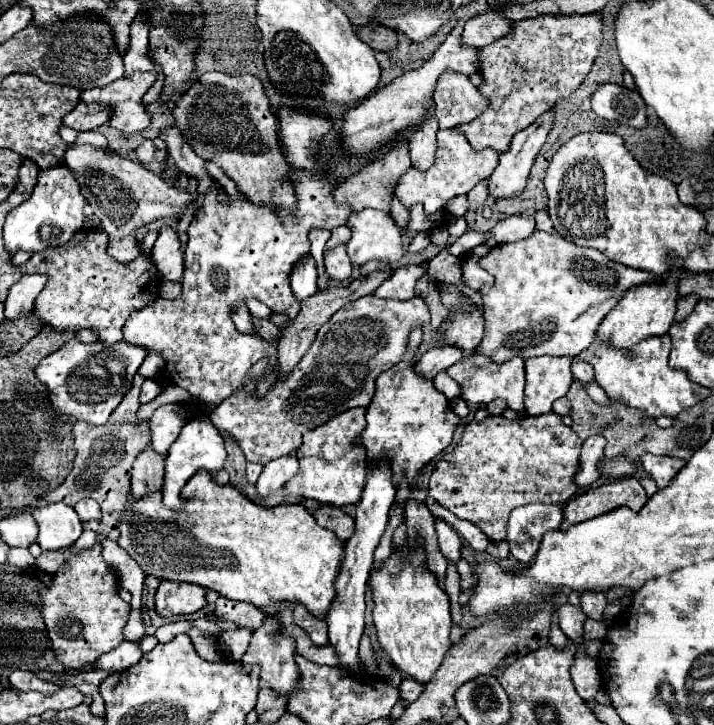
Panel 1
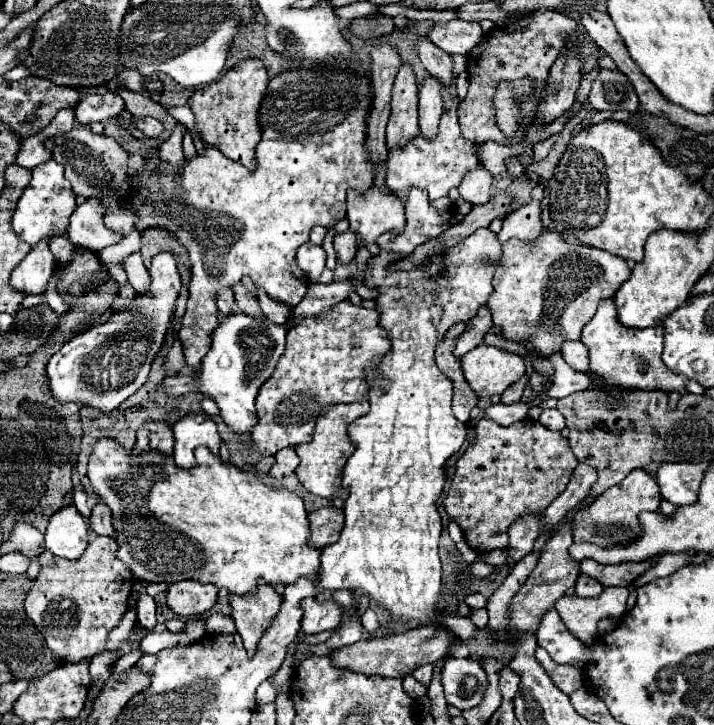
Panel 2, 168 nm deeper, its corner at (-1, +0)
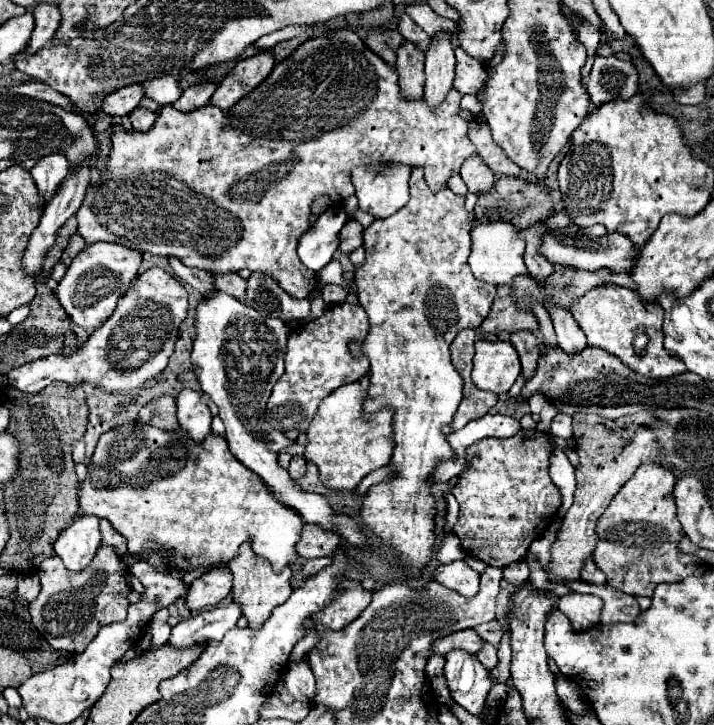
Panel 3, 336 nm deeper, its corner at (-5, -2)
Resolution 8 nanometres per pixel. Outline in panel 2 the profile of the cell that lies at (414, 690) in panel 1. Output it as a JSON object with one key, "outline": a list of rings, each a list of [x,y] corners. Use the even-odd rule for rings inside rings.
{"outline":[[[425,663],[425,665],[419,665],[415,671],[413,671],[413,677],[425,685],[431,683],[431,677],[433,677],[433,663]]]}

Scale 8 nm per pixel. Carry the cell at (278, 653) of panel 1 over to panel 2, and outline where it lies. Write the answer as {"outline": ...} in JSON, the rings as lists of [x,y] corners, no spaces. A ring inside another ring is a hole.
{"outline":[[[259,579],[257,589],[249,591],[249,595],[229,593],[229,605],[233,611],[231,617],[235,619],[237,633],[241,635],[247,653],[255,655],[261,635],[281,607],[281,595],[275,591],[273,585]]]}

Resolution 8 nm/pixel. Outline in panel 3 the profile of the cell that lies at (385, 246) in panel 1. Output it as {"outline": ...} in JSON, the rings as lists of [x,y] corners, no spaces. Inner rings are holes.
{"outline":[[[387,165],[381,171],[359,167],[351,173],[359,209],[375,219],[385,219],[397,213],[409,201],[409,173],[405,165]]]}

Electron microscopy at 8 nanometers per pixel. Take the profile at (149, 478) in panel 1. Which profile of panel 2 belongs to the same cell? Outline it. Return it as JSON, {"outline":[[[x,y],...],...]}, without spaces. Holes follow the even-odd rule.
{"outline":[[[147,421],[137,431],[137,451],[161,451],[171,453],[173,451],[173,431],[167,421]]]}

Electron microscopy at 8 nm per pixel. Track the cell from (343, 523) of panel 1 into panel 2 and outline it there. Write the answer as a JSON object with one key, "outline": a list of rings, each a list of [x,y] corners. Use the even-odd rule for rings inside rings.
{"outline":[[[323,507],[309,513],[309,545],[315,549],[323,549],[329,543],[335,543],[343,529],[343,511],[335,507]]]}

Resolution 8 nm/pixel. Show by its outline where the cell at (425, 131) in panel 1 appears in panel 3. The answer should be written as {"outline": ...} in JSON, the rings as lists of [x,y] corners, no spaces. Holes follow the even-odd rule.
{"outline":[[[441,33],[439,37],[433,37],[433,43],[429,45],[429,51],[425,55],[425,95],[423,101],[431,105],[431,109],[437,109],[449,89],[453,87],[455,77],[455,55],[453,55],[453,43],[447,37],[447,33]]]}

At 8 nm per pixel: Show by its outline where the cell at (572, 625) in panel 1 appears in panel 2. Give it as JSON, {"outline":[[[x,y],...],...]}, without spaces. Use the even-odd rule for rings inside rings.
{"outline":[[[611,587],[603,589],[603,593],[593,599],[563,595],[555,603],[555,609],[561,615],[565,627],[577,635],[577,639],[583,643],[593,643],[597,635],[597,623],[603,617],[621,617],[627,611],[627,597],[627,587]]]}

